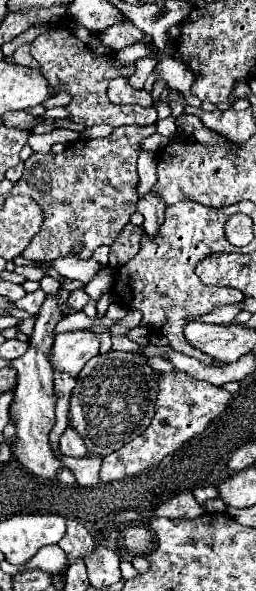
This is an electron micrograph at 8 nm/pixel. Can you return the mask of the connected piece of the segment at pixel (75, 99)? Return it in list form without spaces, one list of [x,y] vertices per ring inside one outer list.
[[[64,19],[62,23],[56,25],[56,29],[52,29],[46,35],[36,37],[30,43],[30,55],[40,63],[42,73],[46,73],[46,79],[50,89],[54,89],[54,93],[66,91],[72,95],[72,101],[68,103],[68,113],[70,119],[74,123],[82,123],[82,125],[100,125],[106,123],[110,127],[120,127],[120,125],[152,125],[156,123],[156,109],[151,107],[140,107],[138,105],[120,106],[110,103],[106,99],[106,87],[108,81],[114,77],[130,77],[134,73],[134,67],[128,65],[124,69],[118,69],[114,65],[114,59],[108,57],[112,55],[112,51],[108,47],[104,47],[100,43],[100,35],[94,35],[90,31],[86,31],[84,27],[74,27],[74,23],[70,23],[70,19]]]

